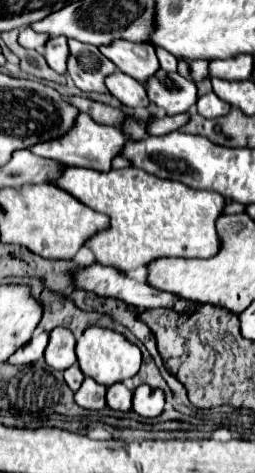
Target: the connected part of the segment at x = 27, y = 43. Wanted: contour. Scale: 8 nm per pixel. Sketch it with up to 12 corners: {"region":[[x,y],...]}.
{"region":[[30,27],[20,31],[22,47],[42,51],[46,33],[36,33]]}

